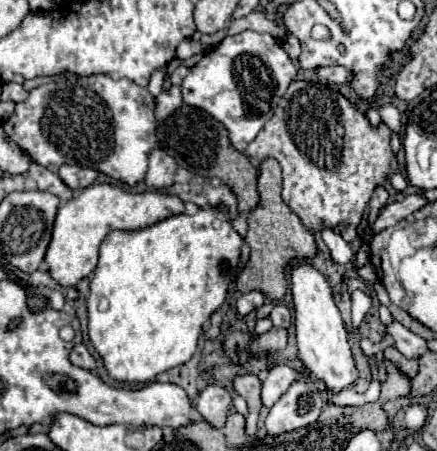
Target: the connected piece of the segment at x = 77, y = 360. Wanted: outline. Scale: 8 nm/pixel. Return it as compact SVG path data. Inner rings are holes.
M84 344L74 346L74 350L70 352L70 360L72 364L86 368L86 370L96 370L96 358L90 354L90 350Z

